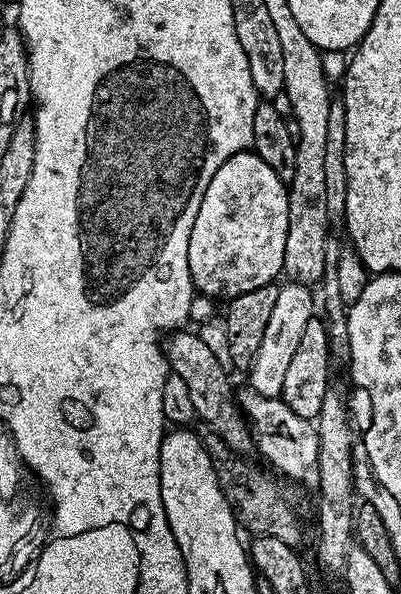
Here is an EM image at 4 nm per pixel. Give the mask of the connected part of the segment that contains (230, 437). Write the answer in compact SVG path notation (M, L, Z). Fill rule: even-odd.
M173 331L168 334L163 345L165 359L169 363L170 370L179 379L184 379L191 395L191 400L198 418L206 421L208 428L219 435L234 453L249 455L254 452L255 442L249 431L249 422L245 419L240 405L237 404L235 388L229 382L229 373L223 367L219 367L219 359L215 359L214 353L207 347L207 340L197 333L185 333L186 331Z

